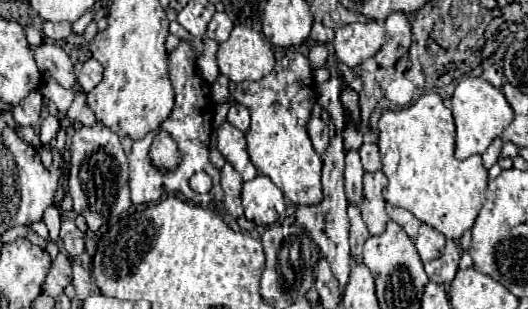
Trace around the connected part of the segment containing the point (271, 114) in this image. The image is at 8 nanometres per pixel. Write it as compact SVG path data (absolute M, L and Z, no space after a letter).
M288 50L274 66L276 74L268 74L258 82L240 82L232 94L236 104L244 104L250 110L252 126L246 132L248 156L258 172L272 178L282 194L294 204L318 204L322 200L320 172L322 158L314 152L306 134L310 110L314 102L314 76L306 56L296 50Z

